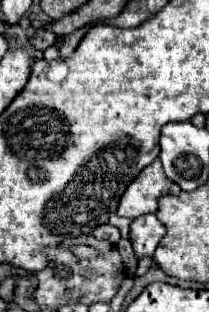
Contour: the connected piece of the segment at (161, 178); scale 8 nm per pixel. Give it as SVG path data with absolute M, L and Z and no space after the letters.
M154 159L128 185L128 189L124 191L124 195L120 199L116 213L120 217L128 217L128 219L136 219L140 215L154 213L158 209L158 199L168 193L178 195L180 187L164 175L160 159Z

